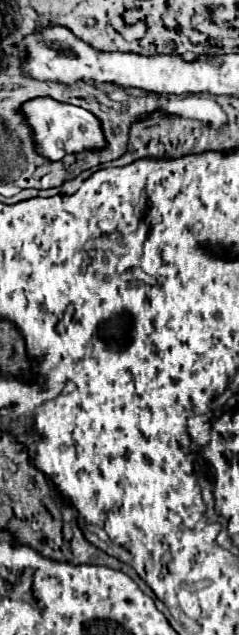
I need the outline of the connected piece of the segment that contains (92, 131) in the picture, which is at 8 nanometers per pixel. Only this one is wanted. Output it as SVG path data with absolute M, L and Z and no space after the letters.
M35 97L31 101L25 101L19 109L25 125L31 129L35 151L49 159L49 161L61 161L69 153L83 153L83 151L99 151L105 149L109 143L103 135L101 121L87 109L57 101L53 97Z

